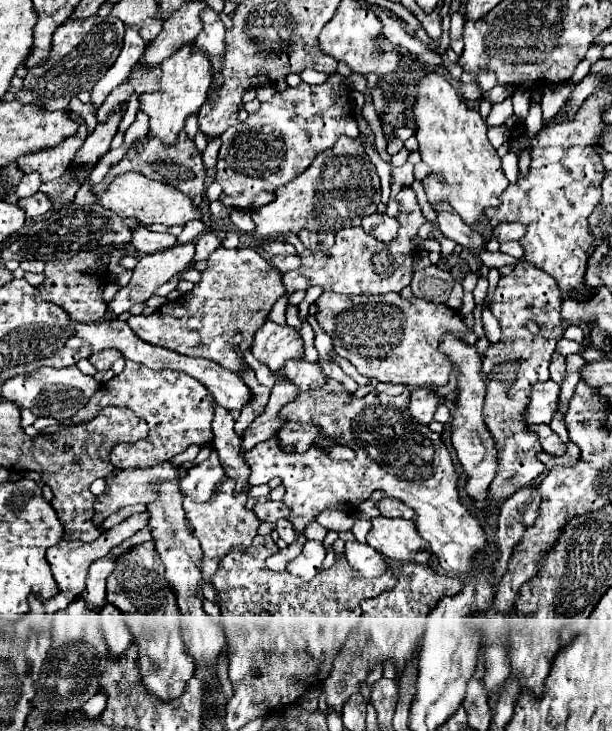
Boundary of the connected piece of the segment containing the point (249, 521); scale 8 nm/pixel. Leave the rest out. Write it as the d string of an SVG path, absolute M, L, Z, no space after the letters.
M226 478L208 502L198 504L198 502L190 500L188 496L184 496L184 510L186 510L186 518L190 520L192 534L202 542L202 550L204 550L202 576L208 582L210 582L212 574L218 570L218 562L222 560L222 556L226 556L228 550L232 550L234 546L246 546L248 548L252 544L252 540L256 536L256 528L260 524L254 510L246 508L248 488L244 488L240 494L234 494L234 488L236 488L234 480Z

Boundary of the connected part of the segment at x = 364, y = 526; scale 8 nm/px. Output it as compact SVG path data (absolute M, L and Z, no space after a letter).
M356 518L354 526L352 526L352 534L356 536L356 540L360 540L362 544L366 544L366 534L370 530L370 520L364 520L364 518Z

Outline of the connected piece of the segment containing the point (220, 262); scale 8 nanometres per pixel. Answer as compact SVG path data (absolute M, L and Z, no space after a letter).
M216 248L200 282L174 302L144 316L130 316L128 326L144 342L174 350L184 356L200 356L218 362L232 372L242 370L242 356L252 348L256 331L265 323L272 304L282 296L282 276L252 248Z

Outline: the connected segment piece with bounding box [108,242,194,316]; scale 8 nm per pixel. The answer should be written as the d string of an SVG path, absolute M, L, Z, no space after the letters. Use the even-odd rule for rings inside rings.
M194 242L178 244L174 248L142 256L134 268L132 280L118 290L118 294L108 302L108 310L116 316L126 312L136 302L146 302L158 286L168 282L174 274L188 268L194 256Z

